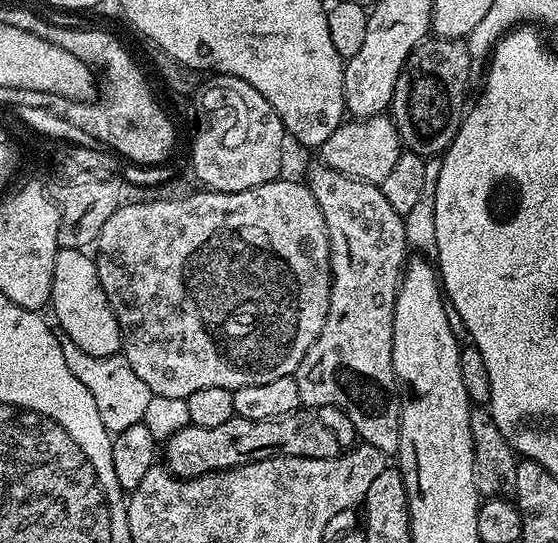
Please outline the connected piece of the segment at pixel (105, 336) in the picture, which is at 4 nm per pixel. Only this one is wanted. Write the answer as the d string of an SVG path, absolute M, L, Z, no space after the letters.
M58 248L49 296L54 317L52 320L56 328L66 333L75 347L87 351L87 355L115 357L121 353L119 319L115 319L115 311L111 311L111 303L103 291L103 283L99 283L97 262L87 254L85 249Z

